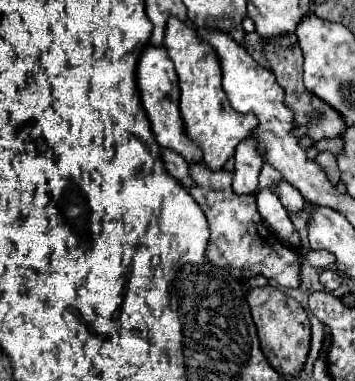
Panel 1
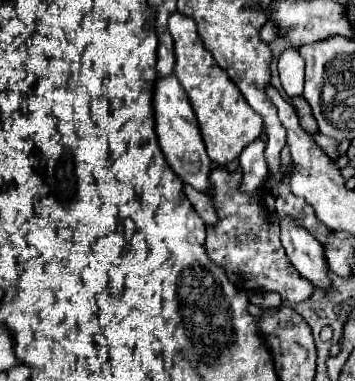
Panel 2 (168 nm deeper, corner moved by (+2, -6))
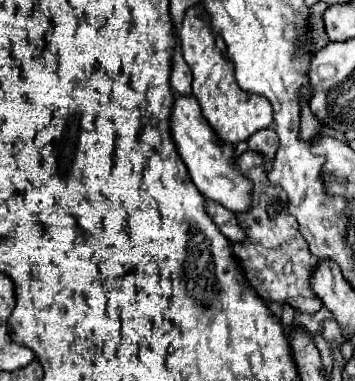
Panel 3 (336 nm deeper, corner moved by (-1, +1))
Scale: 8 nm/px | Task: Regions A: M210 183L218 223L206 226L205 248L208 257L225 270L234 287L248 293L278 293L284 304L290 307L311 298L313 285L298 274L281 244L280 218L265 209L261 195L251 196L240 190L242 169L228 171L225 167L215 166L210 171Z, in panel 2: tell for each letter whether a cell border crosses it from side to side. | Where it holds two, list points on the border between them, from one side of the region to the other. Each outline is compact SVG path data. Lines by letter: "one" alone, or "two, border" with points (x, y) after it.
A: one

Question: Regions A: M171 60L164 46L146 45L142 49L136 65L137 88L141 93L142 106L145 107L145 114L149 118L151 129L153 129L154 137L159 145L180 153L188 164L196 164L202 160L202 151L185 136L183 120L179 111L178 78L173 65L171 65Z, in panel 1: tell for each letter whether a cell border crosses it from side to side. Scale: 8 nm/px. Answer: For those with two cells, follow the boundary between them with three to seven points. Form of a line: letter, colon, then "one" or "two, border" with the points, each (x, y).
A: one

